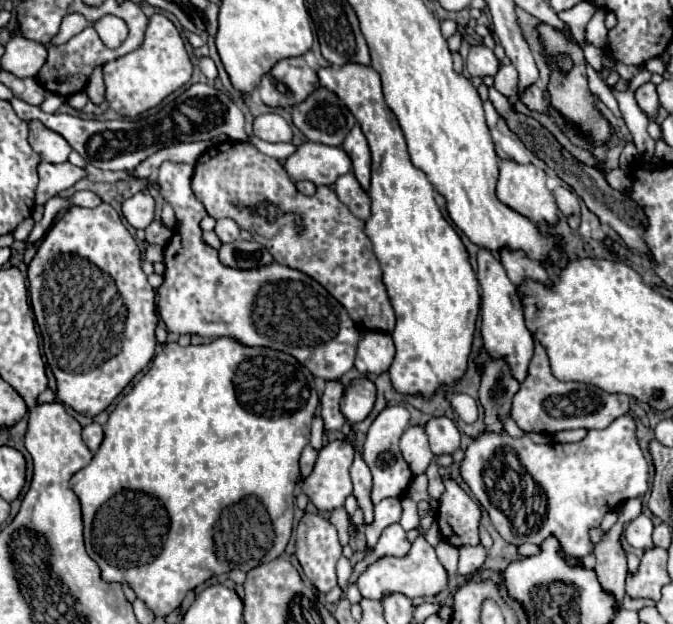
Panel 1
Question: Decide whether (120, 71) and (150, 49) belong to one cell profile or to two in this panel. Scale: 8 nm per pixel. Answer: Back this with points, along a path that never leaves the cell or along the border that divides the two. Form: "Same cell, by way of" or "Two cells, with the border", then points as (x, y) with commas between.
Same cell, by way of (147, 76)

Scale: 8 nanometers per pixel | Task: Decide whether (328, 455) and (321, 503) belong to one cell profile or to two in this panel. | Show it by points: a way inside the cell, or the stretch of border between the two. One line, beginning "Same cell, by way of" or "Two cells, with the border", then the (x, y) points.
Same cell, by way of (326, 491)

